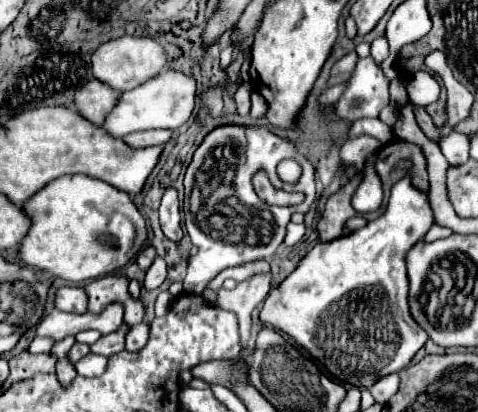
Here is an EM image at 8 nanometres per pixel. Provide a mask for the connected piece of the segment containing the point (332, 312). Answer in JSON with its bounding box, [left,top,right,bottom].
[261,177,433,389]

